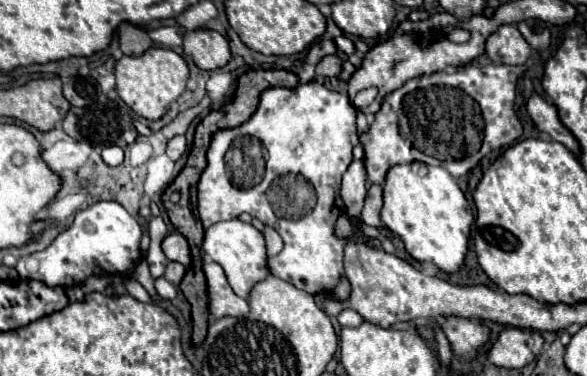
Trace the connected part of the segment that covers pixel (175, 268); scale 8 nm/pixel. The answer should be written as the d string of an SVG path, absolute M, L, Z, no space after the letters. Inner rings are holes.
M168 262L168 264L166 264L164 278L166 278L168 282L172 282L172 284L180 284L184 272L186 272L186 268L184 268L180 262Z

